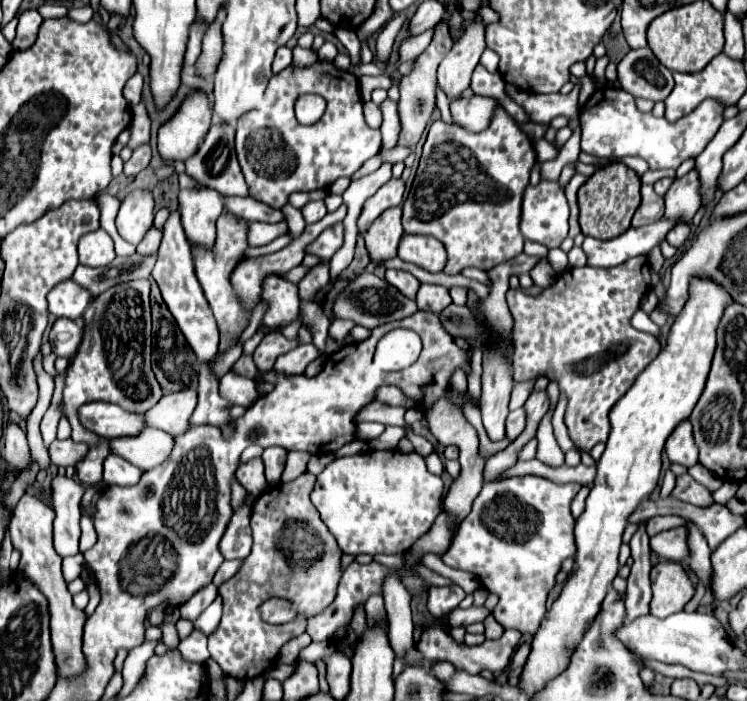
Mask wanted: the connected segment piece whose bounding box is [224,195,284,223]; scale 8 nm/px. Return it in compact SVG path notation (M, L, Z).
M234 197L232 199L224 199L224 207L226 211L230 213L236 213L248 221L264 221L264 223L276 223L276 221L282 221L284 219L284 213L282 211L276 211L272 207L268 207L266 203L260 203L252 197Z

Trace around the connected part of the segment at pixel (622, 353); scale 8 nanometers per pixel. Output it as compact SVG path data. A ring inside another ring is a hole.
M638 255L612 269L568 269L560 273L552 285L542 289L540 295L526 295L520 289L508 289L506 293L508 307L514 317L514 381L522 383L536 377L548 377L550 381L556 381L560 391L568 397L564 417L568 435L582 449L590 451L598 441L606 441L610 409L620 397L624 397L628 387L632 387L636 375L640 375L640 371L644 371L644 367L648 367L648 363L652 363L652 359L660 353L660 343L656 337L634 329L630 323L632 315L640 307L642 297L650 289L652 281L648 259L646 255Z

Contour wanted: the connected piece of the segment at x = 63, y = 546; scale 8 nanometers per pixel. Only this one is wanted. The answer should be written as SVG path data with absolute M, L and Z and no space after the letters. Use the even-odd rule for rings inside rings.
M56 475L52 479L52 509L56 513L54 519L54 549L60 557L70 557L78 553L78 539L80 539L80 499L84 495L84 485L76 479L68 479L62 475Z

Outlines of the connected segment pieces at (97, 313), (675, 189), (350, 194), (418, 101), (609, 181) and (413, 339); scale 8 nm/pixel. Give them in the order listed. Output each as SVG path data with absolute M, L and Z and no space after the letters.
M128 281L114 285L92 299L82 315L82 321L86 321L86 331L82 345L68 367L62 399L66 417L72 423L72 437L76 441L86 441L90 446L86 459L76 465L76 475L84 485L96 485L102 479L102 461L110 453L110 448L106 438L84 431L76 417L78 407L88 401L108 401L118 403L132 413L146 413L162 397L160 385L150 367L150 281Z
M690 171L682 179L676 179L668 189L668 193L664 195L666 201L664 219L676 219L690 225L692 217L700 209L698 189L700 189L700 179L696 171Z
M382 163L382 167L378 171L374 171L372 175L366 175L366 177L350 183L350 187L342 195L344 203L348 205L348 215L344 219L346 233L356 235L356 219L362 211L364 201L370 195L374 195L384 183L388 183L388 179L392 179L392 163Z
M440 21L436 27L434 27L434 37L432 37L432 43L422 51L422 55L414 61L414 67L408 75L402 77L400 81L400 101L398 101L398 115L400 115L400 125L402 125L402 131L400 131L400 137L398 137L398 145L400 147L414 147L422 133L426 131L426 127L430 125L430 117L432 117L432 111L436 109L436 87L438 87L438 81L436 81L436 69L442 61L442 57L452 49L452 35L450 35L450 27L446 21Z
M612 163L598 169L588 181L578 189L580 205L580 227L582 233L594 239L614 239L628 231L630 219L640 205L640 177L624 163Z
M392 329L376 345L378 367L382 371L398 371L414 363L422 349L420 335L410 329Z

